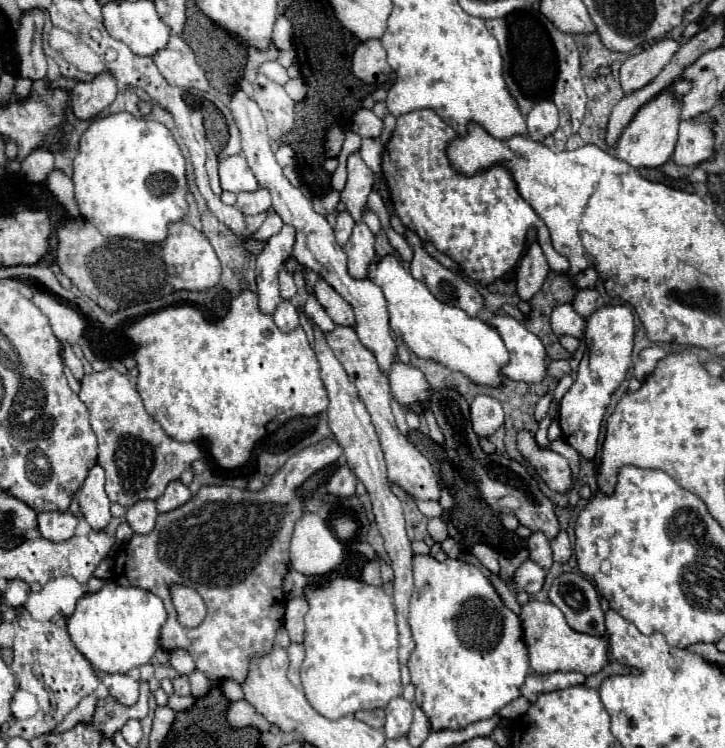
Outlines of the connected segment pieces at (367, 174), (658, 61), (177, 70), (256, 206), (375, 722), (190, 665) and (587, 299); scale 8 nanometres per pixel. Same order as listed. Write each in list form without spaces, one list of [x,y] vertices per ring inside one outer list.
[[[351,154],[347,158],[347,184],[341,190],[341,202],[345,204],[345,210],[351,214],[355,222],[361,222],[367,196],[373,190],[375,174],[365,166],[359,154]]]
[[[661,38],[651,48],[627,58],[621,66],[621,86],[627,94],[647,86],[679,50],[679,42],[673,38]]]
[[[171,35],[167,48],[159,50],[153,56],[153,60],[169,84],[181,86],[181,88],[209,90],[205,72],[195,62],[193,50],[181,40],[180,36]]]
[[[257,188],[255,192],[239,192],[237,194],[237,208],[243,214],[261,214],[271,208],[271,194],[267,188]]]
[[[367,710],[367,712],[357,712],[355,714],[359,720],[363,720],[365,724],[373,726],[373,728],[383,728],[383,720],[385,720],[385,712],[383,710]]]
[[[173,650],[171,652],[171,666],[179,672],[179,674],[191,674],[195,670],[195,662],[193,658],[183,652],[183,650]]]
[[[587,288],[587,290],[579,290],[575,300],[573,300],[573,308],[577,310],[579,316],[589,318],[591,312],[599,310],[603,306],[603,298],[595,288]]]

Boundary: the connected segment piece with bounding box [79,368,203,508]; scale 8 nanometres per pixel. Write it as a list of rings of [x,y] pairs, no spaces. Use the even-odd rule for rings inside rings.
[[[115,368],[85,374],[79,398],[91,412],[91,426],[99,440],[99,464],[105,468],[105,492],[111,502],[129,508],[139,500],[157,500],[169,482],[177,480],[195,460],[203,458],[203,450],[195,442],[177,442],[167,436],[161,424],[151,418],[143,400],[127,376]]]

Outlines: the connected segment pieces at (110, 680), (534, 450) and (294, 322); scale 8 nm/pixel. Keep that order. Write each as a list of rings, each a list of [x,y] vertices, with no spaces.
[[[99,674],[101,684],[109,690],[109,694],[125,706],[131,706],[139,698],[139,682],[129,674]]]
[[[527,430],[519,432],[517,446],[551,490],[565,494],[573,488],[573,474],[571,474],[571,468],[563,456],[559,456],[557,452],[551,452],[549,448],[541,450],[537,446],[533,434],[529,434]]]
[[[283,300],[277,306],[277,310],[273,314],[273,320],[275,320],[275,324],[277,324],[277,328],[281,332],[291,332],[291,330],[295,330],[299,326],[299,314],[297,314],[295,306],[291,302],[287,302],[287,300]]]

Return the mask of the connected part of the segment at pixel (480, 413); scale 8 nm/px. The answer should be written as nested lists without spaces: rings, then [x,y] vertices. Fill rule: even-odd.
[[[475,396],[471,402],[471,424],[479,438],[489,438],[497,428],[503,426],[503,408],[491,396]]]

